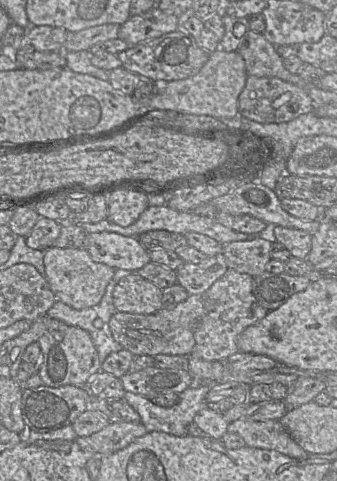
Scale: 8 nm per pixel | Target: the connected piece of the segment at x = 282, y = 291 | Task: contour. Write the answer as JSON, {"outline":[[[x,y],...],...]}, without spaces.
{"outline":[[[268,271],[253,277],[253,293],[258,303],[273,311],[284,304],[292,295],[305,290],[313,276],[291,276]]]}

